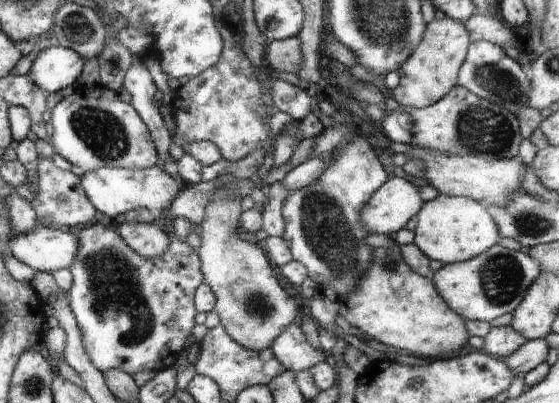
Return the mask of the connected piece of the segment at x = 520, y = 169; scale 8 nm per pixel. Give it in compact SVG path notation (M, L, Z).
M409 145L406 160L420 161L425 169L424 179L440 194L464 196L485 205L502 205L508 195L521 190L528 166L519 156L510 159L484 160L479 156L442 155L440 151Z

